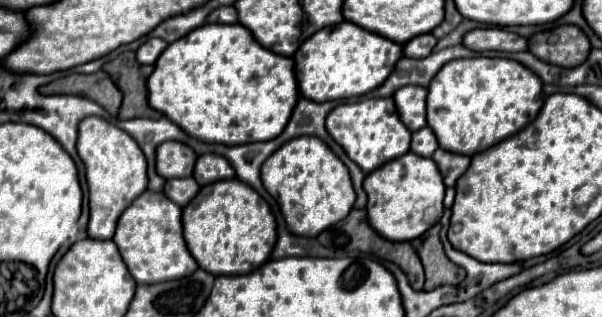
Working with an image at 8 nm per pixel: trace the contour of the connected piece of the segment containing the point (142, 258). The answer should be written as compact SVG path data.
M147 189L139 195L119 217L113 241L137 283L165 283L171 279L183 279L183 275L193 275L199 269L197 261L185 247L181 207L171 203L165 193L153 193Z

